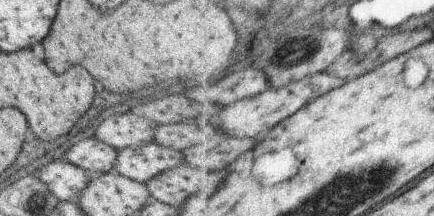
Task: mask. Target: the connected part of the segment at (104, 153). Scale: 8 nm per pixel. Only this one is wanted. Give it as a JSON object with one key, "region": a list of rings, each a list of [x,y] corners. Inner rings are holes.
{"region":[[[91,135],[87,140],[77,140],[63,160],[84,168],[92,176],[101,176],[115,170],[117,157],[116,149]]]}

